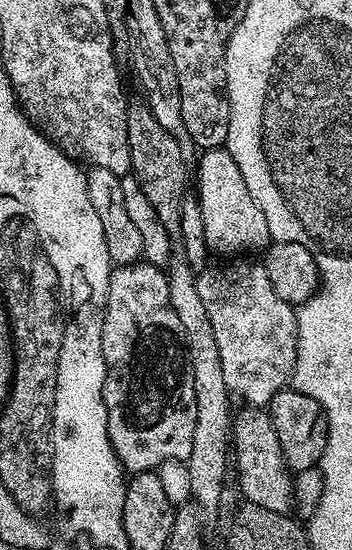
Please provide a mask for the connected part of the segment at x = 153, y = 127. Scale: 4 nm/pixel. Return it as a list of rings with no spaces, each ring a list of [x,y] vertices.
[[[131,102],[126,109],[126,124],[128,125],[128,145],[130,146],[130,169],[136,181],[140,181],[140,189],[156,209],[156,217],[160,217],[160,225],[170,235],[171,240],[181,240],[180,213],[182,202],[188,197],[186,191],[186,167],[188,161],[180,153],[180,145],[156,117],[152,117],[149,106],[145,102]]]

